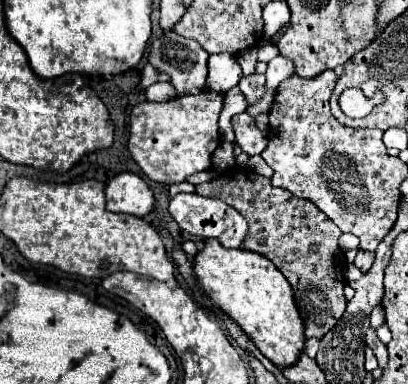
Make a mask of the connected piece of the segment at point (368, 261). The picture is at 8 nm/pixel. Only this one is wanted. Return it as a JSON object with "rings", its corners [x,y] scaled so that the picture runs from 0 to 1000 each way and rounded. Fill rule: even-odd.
{"rings":[[[877,651],[873,661],[873,677],[868,677],[868,693],[877,703],[887,703],[887,714],[897,714],[917,688],[917,656],[892,656],[892,651]]]}

